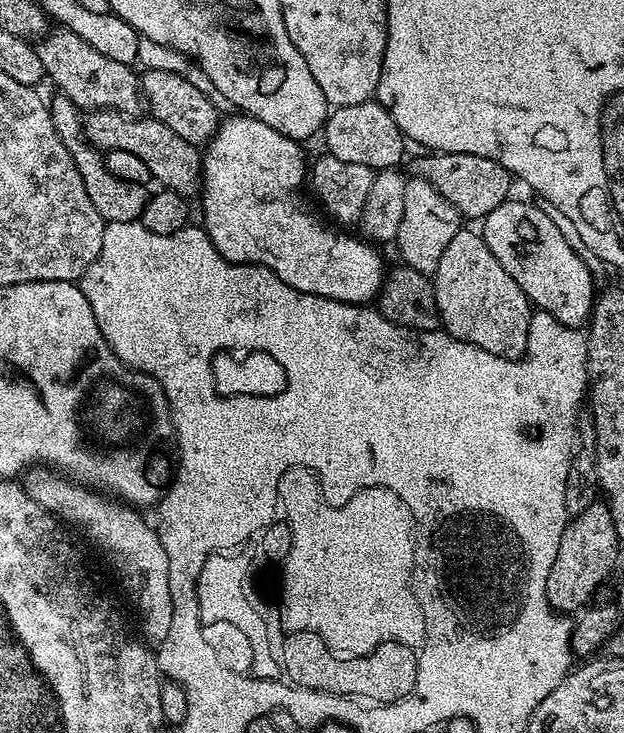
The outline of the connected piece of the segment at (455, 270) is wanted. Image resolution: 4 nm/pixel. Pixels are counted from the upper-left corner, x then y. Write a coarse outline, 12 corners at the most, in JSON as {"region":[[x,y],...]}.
{"region":[[479,231],[431,281],[449,336],[524,355],[533,305]]}

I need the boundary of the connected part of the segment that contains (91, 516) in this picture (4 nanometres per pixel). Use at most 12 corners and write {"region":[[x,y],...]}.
{"region":[[48,466],[22,487],[124,575],[159,646],[174,614],[159,531],[135,507]]}

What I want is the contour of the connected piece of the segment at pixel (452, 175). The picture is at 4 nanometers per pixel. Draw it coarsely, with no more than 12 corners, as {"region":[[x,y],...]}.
{"region":[[438,152],[412,160],[465,221],[483,221],[514,185],[478,154]]}

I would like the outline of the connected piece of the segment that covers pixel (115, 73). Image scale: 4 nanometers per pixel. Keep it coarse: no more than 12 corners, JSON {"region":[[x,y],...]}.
{"region":[[65,30],[35,45],[81,110],[142,108],[140,76]]}

